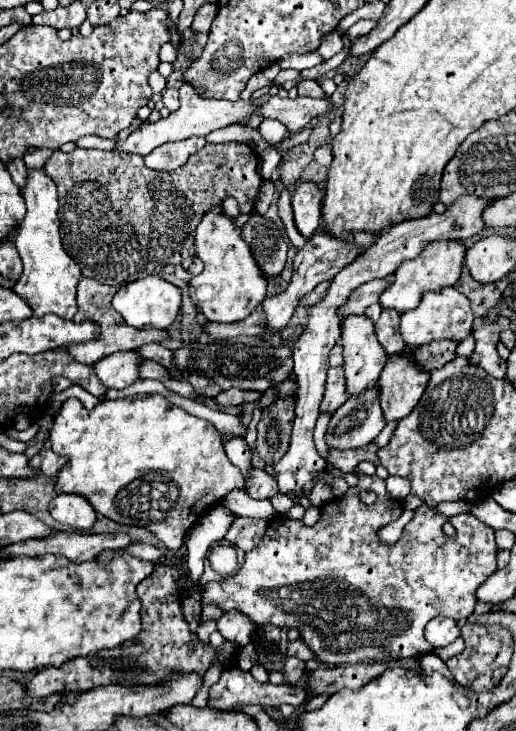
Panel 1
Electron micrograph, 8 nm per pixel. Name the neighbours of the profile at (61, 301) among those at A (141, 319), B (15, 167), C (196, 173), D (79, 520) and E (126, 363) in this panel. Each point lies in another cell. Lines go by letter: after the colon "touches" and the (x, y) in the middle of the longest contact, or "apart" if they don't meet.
A: apart
B: touches (26, 178)
C: touches (59, 221)
D: apart
E: apart

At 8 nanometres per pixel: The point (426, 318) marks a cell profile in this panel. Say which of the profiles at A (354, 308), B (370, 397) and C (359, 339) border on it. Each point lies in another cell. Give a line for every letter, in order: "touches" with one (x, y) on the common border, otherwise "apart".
A: apart
B: apart
C: apart

